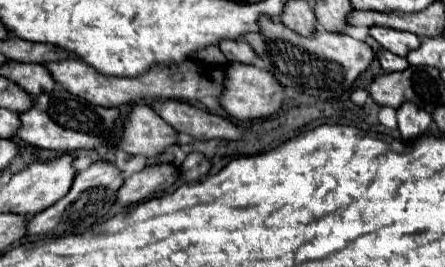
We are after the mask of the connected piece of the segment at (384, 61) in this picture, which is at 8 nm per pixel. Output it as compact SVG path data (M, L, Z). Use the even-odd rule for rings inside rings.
M384 50L378 54L378 60L380 60L380 66L384 68L384 72L402 72L408 68L408 60L402 58L402 56L394 56L392 52Z

